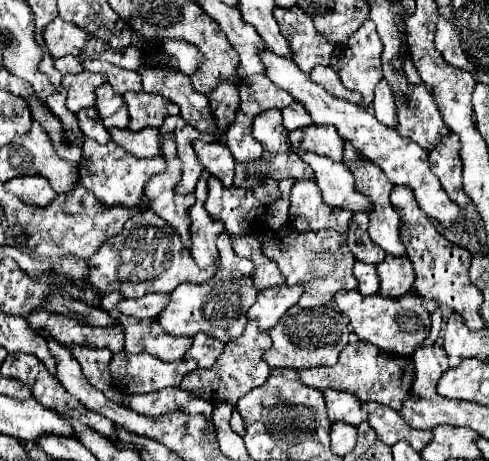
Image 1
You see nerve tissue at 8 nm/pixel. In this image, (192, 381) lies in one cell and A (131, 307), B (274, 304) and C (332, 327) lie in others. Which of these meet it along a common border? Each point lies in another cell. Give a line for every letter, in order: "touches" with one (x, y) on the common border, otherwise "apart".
A: apart
B: touches (257, 326)
C: touches (266, 349)

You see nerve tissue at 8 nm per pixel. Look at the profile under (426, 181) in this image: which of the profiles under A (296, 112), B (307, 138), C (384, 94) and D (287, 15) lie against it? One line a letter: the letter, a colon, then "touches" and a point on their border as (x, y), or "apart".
A: touches (305, 109)
B: touches (331, 127)
C: touches (379, 120)
D: touches (298, 67)

